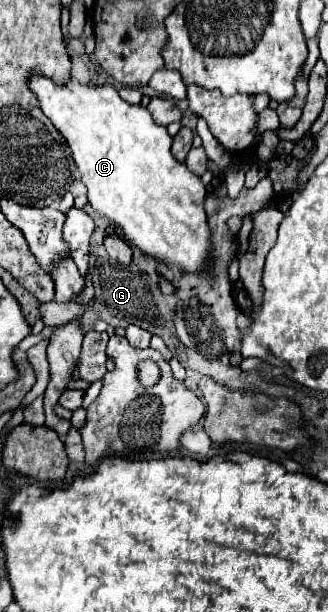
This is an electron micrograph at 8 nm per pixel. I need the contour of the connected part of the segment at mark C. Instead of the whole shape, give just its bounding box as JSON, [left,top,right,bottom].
[28,71,210,271]

